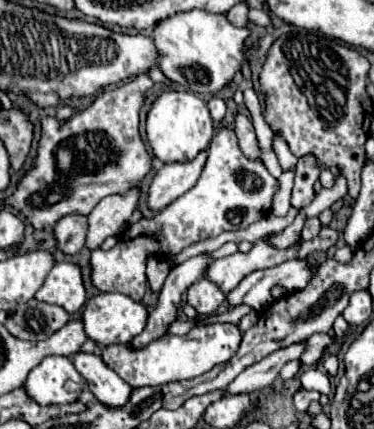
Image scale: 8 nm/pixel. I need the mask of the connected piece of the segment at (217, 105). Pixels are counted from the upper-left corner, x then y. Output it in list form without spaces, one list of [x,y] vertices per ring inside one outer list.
[[[211,97],[209,103],[207,103],[207,107],[211,111],[211,117],[213,117],[215,125],[219,125],[221,119],[223,119],[223,115],[225,115],[225,101],[221,97]]]

